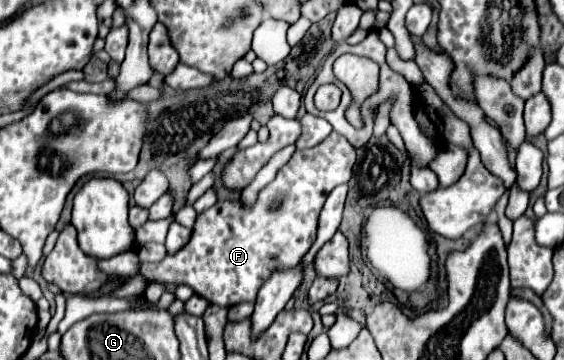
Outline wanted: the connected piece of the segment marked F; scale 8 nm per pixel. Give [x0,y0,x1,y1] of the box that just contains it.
[141,131,355,309]

